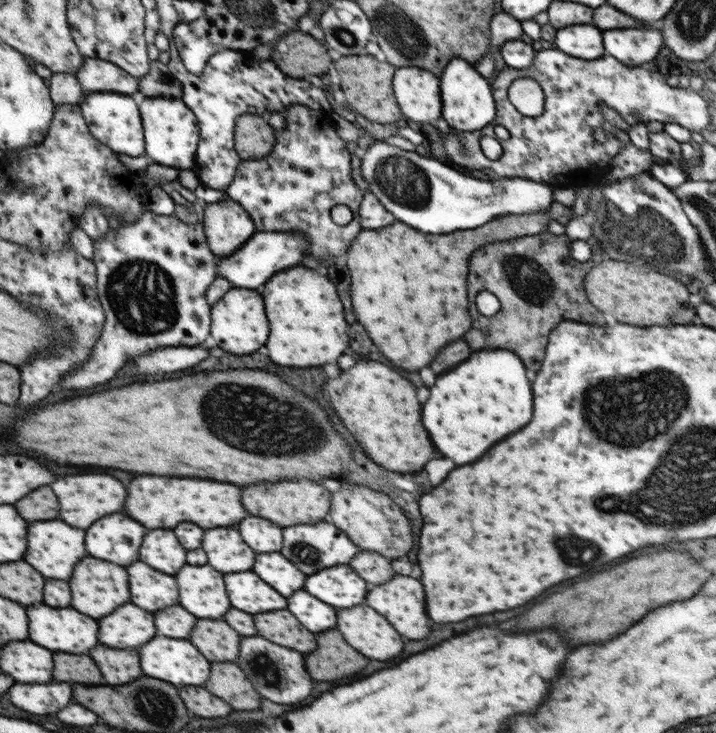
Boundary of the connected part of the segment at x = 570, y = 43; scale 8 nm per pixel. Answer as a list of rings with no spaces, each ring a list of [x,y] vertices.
[[[568,26],[558,30],[554,44],[558,50],[576,56],[576,58],[584,58],[584,60],[592,60],[592,58],[600,58],[604,56],[604,46],[602,46],[602,32],[594,26]]]

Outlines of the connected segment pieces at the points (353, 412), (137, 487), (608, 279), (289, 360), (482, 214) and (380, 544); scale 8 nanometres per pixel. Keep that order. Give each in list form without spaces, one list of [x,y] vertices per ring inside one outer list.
[[[360,360],[352,368],[342,370],[338,378],[326,380],[324,392],[332,410],[342,418],[346,430],[376,464],[406,474],[422,470],[430,460],[434,448],[420,422],[416,388],[392,368],[374,360]]]
[[[138,476],[128,484],[128,506],[124,512],[148,528],[174,528],[178,522],[194,522],[204,528],[232,526],[244,518],[240,504],[240,488],[224,482],[202,478],[164,478]]]
[[[605,258],[598,266],[586,273],[584,286],[590,302],[598,310],[612,314],[618,322],[628,322],[632,326],[670,326],[670,324],[688,324],[694,316],[690,306],[688,290],[674,278],[658,274],[644,268],[642,264],[626,264]]]
[[[298,265],[272,276],[262,288],[270,320],[268,356],[282,366],[320,366],[336,362],[348,348],[348,324],[334,284],[310,267]]]
[[[376,139],[365,153],[358,155],[361,157],[362,176],[368,182],[367,190],[380,200],[386,210],[394,214],[396,220],[426,234],[448,234],[454,232],[456,228],[473,229],[502,215],[536,213],[542,209],[549,209],[554,204],[552,187],[546,182],[518,177],[498,177],[491,181],[477,179],[447,161],[439,161],[430,155],[423,156],[416,151],[402,150],[386,143],[385,140]]]
[[[348,483],[345,490],[331,494],[328,521],[344,531],[360,550],[372,551],[386,558],[406,558],[404,554],[412,548],[412,530],[406,516],[402,514],[403,510],[387,494],[356,483]]]

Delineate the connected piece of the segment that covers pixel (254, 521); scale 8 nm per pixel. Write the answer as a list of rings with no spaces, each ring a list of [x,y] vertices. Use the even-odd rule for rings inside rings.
[[[248,516],[238,524],[244,542],[256,552],[278,552],[282,548],[282,530],[264,518]]]

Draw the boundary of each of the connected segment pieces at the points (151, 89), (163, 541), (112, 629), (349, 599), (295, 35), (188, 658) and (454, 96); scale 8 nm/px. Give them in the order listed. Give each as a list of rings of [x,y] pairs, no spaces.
[[[152,61],[150,72],[140,77],[138,91],[146,97],[182,98],[180,85],[171,74],[168,65],[160,61]]]
[[[148,530],[144,546],[140,546],[140,560],[174,576],[186,564],[186,550],[180,546],[172,530]]]
[[[128,604],[120,606],[120,610],[114,610],[112,614],[104,616],[100,620],[100,644],[116,646],[116,648],[132,648],[146,644],[154,630],[154,618],[146,610]]]
[[[332,566],[328,570],[310,574],[304,590],[330,606],[352,608],[364,600],[368,586],[348,566]]]
[[[294,30],[274,41],[274,54],[270,60],[284,74],[304,79],[310,74],[321,76],[328,72],[333,62],[326,47],[312,35]]]
[[[156,636],[148,646],[140,648],[140,662],[144,662],[144,674],[150,678],[160,678],[164,682],[172,682],[174,686],[200,686],[210,676],[208,660],[188,642]]]
[[[452,58],[444,67],[440,79],[442,118],[451,130],[472,132],[492,123],[496,114],[496,104],[491,84],[484,78],[474,64],[464,58]]]

